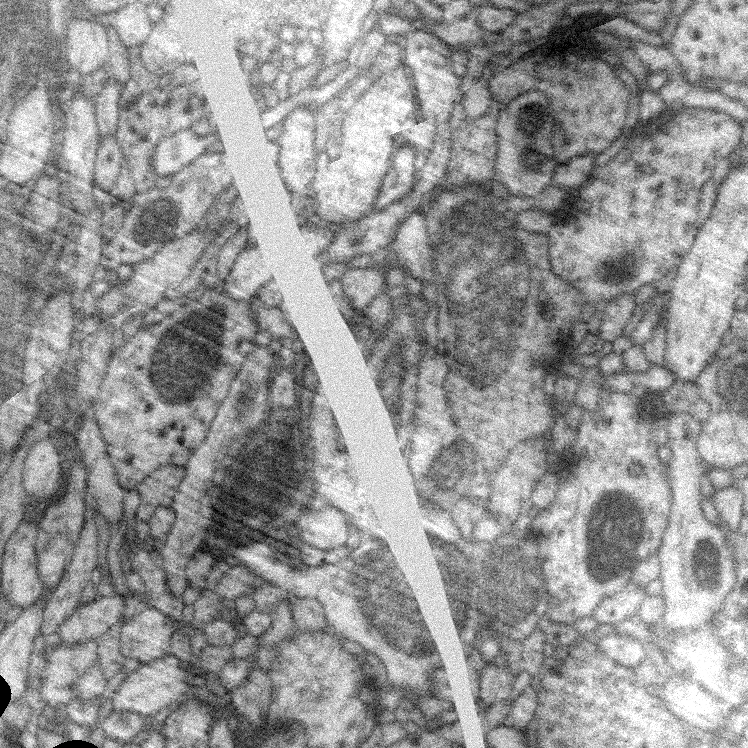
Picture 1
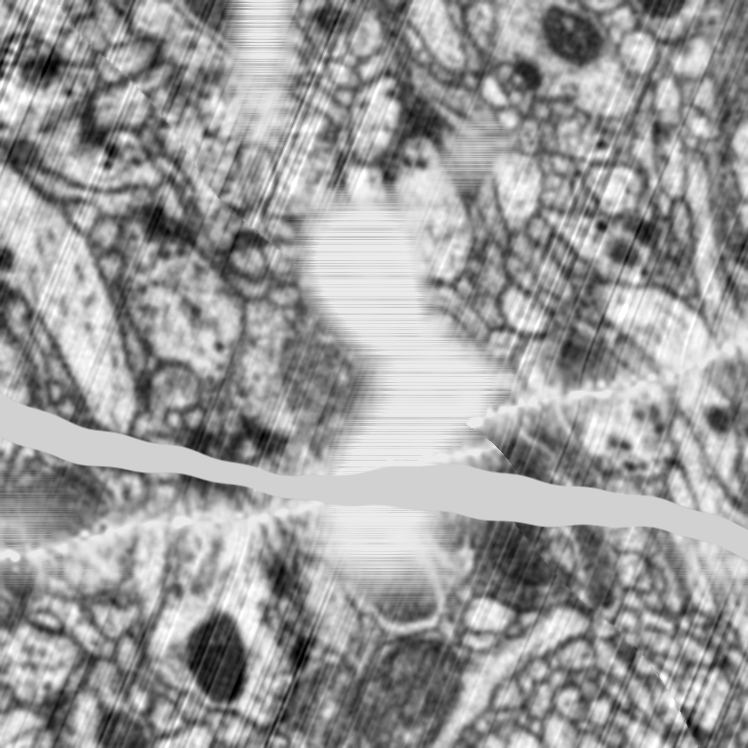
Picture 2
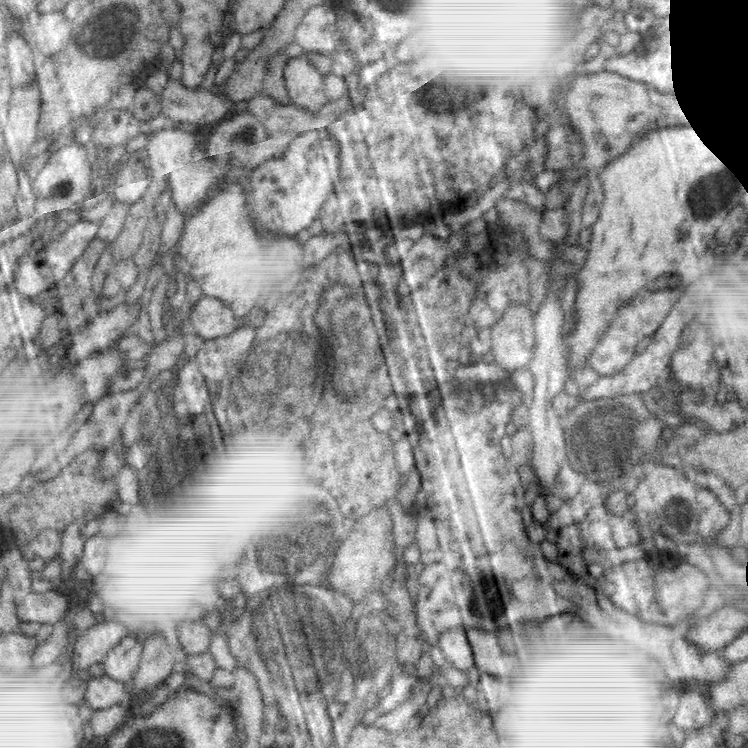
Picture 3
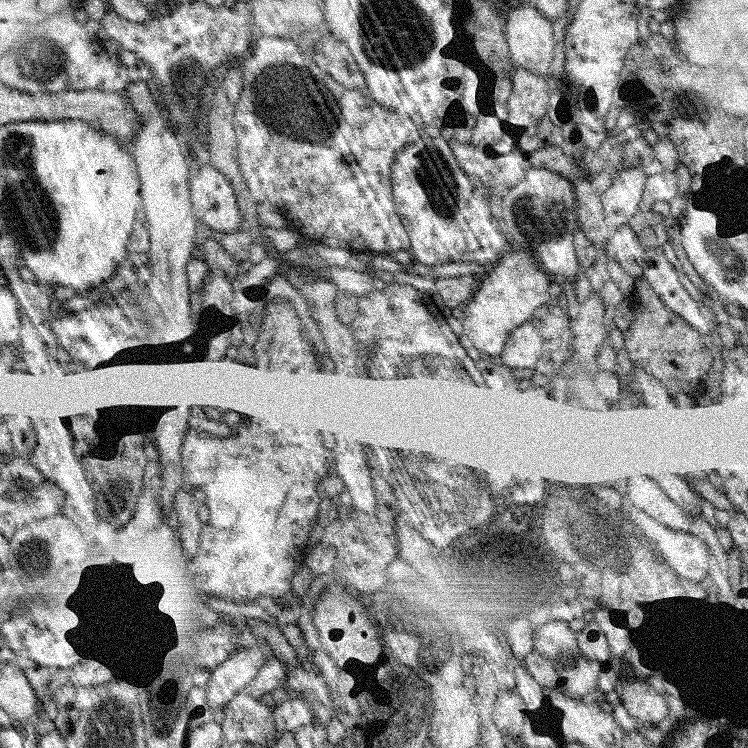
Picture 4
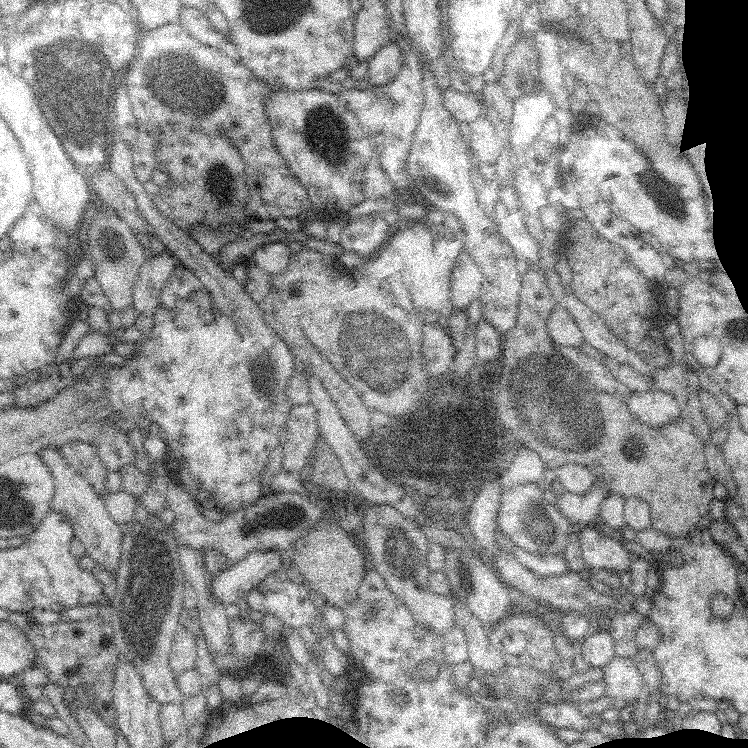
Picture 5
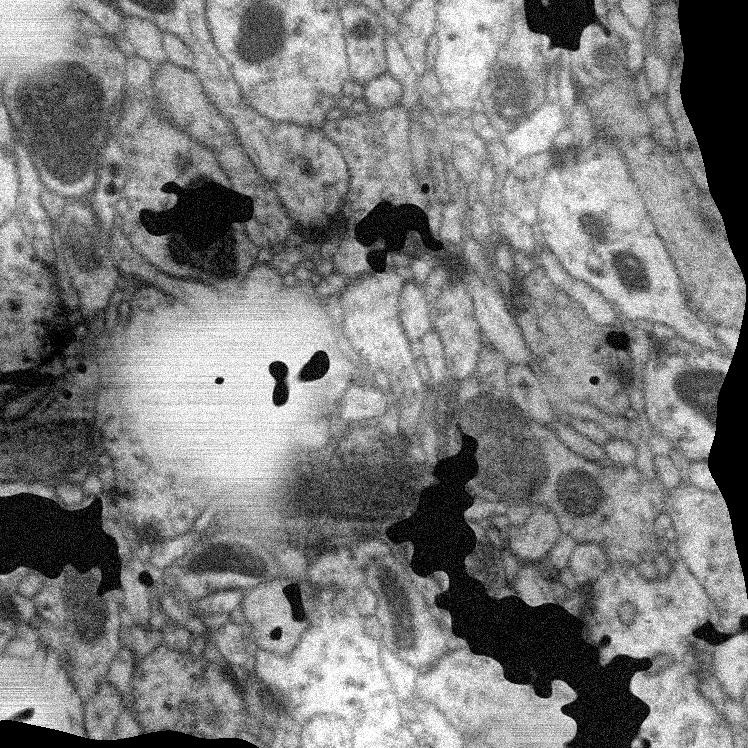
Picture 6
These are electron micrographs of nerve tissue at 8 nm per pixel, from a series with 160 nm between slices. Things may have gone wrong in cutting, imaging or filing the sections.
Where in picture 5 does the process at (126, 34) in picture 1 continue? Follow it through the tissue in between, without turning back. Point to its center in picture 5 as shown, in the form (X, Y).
(607, 10)

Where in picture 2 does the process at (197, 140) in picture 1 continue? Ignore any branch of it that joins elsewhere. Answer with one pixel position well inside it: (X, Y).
(617, 188)

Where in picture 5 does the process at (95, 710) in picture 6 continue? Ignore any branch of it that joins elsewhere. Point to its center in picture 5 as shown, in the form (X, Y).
(183, 655)

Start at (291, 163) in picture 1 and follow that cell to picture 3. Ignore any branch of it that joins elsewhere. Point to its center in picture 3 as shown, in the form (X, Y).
(170, 152)

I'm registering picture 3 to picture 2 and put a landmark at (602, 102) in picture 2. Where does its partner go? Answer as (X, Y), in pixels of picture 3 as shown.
(94, 88)

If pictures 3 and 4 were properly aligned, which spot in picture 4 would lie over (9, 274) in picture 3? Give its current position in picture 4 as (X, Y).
(718, 315)

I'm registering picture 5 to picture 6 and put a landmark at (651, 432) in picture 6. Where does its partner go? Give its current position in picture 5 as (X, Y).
(708, 381)

